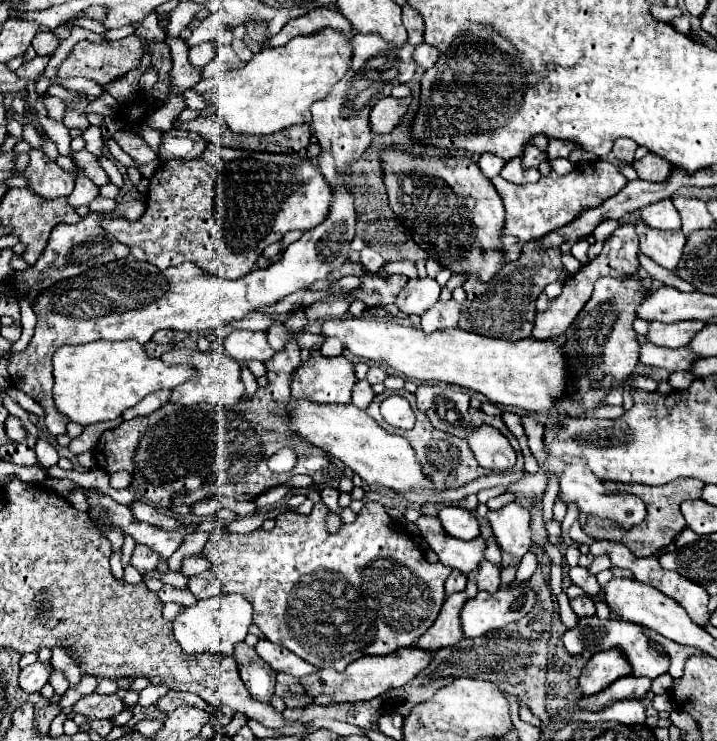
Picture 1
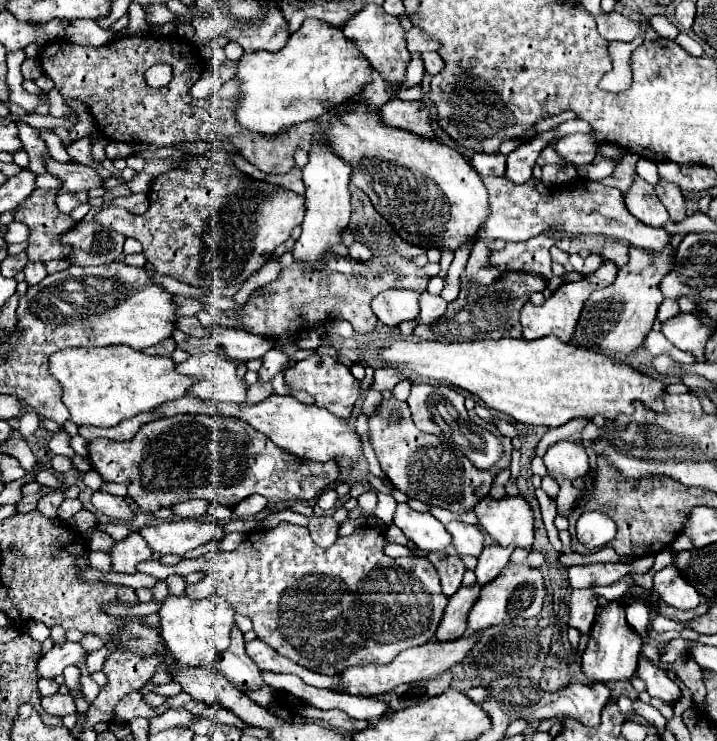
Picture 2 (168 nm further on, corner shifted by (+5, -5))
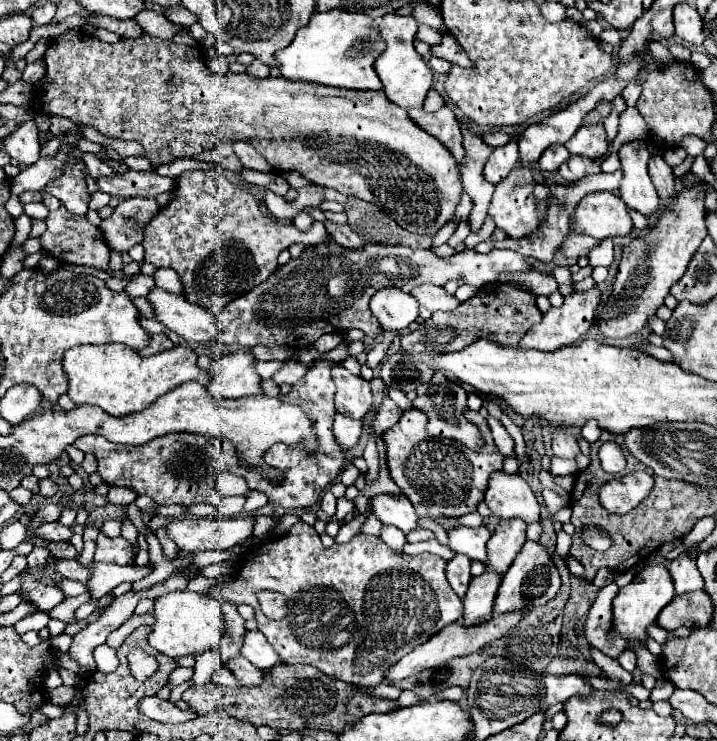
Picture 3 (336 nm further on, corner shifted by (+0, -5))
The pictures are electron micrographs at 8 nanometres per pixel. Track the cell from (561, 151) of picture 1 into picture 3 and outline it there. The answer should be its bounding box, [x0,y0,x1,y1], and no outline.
[565,124,607,160]

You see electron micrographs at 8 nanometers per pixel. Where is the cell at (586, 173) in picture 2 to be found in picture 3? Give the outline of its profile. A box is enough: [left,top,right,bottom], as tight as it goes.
[539,146,569,172]

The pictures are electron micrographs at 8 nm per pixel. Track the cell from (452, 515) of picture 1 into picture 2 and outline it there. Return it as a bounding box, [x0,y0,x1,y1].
[446,522,484,556]

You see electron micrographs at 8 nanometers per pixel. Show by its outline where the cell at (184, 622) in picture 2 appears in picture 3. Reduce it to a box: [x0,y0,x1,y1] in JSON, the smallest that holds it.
[149,592,225,658]

